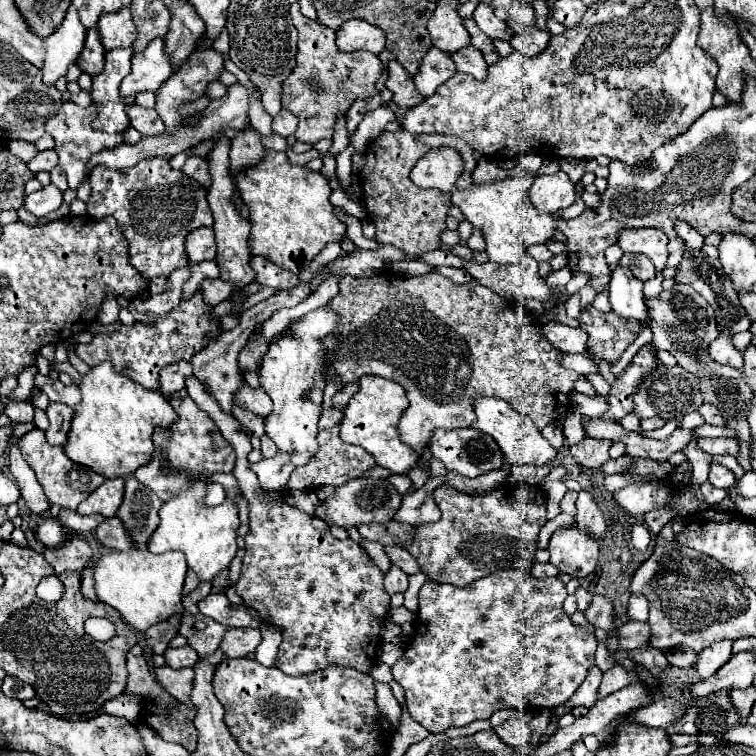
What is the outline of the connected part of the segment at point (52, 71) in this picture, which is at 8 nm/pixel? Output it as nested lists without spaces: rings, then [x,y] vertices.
[[[69,6],[63,24],[47,38],[43,38],[43,46],[47,48],[43,60],[43,84],[51,86],[61,76],[67,74],[67,68],[79,58],[85,42],[85,26],[79,20],[79,14],[73,6]]]

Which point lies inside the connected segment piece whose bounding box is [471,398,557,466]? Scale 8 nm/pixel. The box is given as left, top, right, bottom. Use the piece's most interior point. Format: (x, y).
(521, 442)

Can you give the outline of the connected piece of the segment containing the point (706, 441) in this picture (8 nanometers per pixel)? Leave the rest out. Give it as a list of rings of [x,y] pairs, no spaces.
[[[699,438],[699,448],[709,454],[731,454],[739,456],[739,442],[733,438]]]

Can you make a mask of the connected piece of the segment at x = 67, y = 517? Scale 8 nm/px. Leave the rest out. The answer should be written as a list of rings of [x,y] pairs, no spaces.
[[[63,508],[63,510],[59,512],[59,522],[61,522],[65,528],[75,530],[75,532],[91,532],[91,530],[95,530],[103,520],[105,520],[105,518],[99,516],[99,514],[81,516],[81,514],[77,514],[77,512],[73,512],[73,510],[67,510],[67,508]]]

